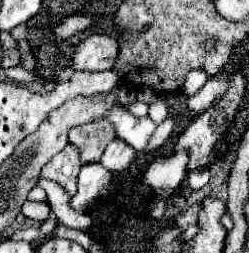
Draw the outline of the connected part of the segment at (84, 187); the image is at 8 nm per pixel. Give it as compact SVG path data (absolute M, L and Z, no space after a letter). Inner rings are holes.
M85 164L77 178L77 194L71 198L73 210L85 210L89 202L99 198L101 188L111 180L111 172L103 170L101 164Z

